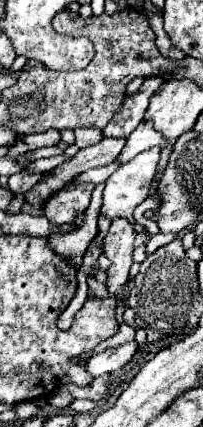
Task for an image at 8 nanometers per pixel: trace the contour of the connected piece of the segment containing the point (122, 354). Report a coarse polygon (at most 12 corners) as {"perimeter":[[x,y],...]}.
{"perimeter":[[135,341],[107,347],[93,355],[87,371],[93,377],[121,369],[137,353]]}

